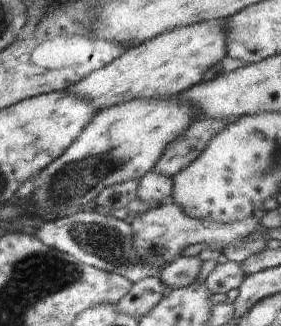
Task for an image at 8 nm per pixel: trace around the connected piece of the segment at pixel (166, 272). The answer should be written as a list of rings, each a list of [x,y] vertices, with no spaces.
[[[179,256],[158,271],[157,277],[168,290],[182,288],[196,281],[203,262],[199,256]]]

